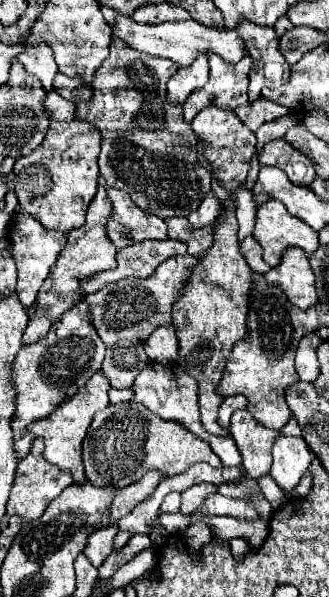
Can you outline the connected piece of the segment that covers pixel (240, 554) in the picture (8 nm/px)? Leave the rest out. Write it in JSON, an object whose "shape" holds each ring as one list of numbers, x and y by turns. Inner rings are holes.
{"shape":[[235,538,230,542,231,552,235,559,242,559,247,553,249,553,250,548,241,538]]}

